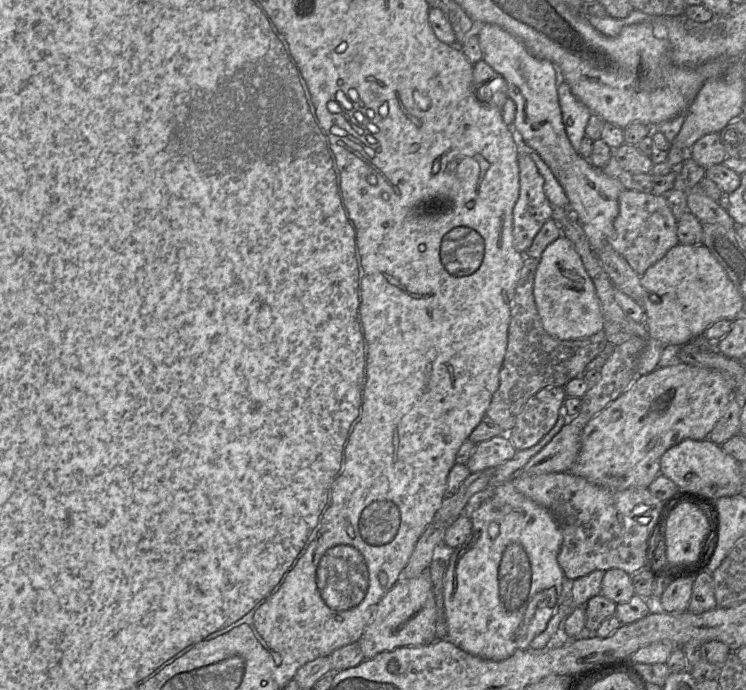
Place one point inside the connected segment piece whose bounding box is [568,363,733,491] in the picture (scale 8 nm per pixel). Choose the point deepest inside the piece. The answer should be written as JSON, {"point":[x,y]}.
{"point":[621,446]}

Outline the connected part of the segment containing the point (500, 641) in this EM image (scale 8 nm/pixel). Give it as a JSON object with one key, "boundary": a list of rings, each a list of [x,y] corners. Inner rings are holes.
{"boundary":[[[508,480],[494,487],[492,497],[484,500],[476,509],[463,514],[467,514],[472,522],[472,533],[467,542],[454,548],[444,576],[444,612],[448,628],[446,638],[474,656],[485,660],[502,661],[509,658],[518,649],[529,648],[532,640],[546,629],[549,620],[557,610],[557,601],[564,585],[564,573],[557,560],[563,536],[551,513],[518,492]]]}

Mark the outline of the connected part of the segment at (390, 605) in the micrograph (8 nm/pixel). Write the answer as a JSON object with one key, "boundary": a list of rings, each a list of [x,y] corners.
{"boundary":[[[429,573],[398,580],[377,604],[358,640],[365,659],[402,646],[420,646],[434,642],[436,636],[436,603]]]}

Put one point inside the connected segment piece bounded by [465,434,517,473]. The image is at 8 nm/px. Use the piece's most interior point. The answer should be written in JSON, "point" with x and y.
{"point":[491,453]}

